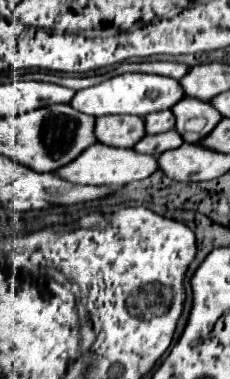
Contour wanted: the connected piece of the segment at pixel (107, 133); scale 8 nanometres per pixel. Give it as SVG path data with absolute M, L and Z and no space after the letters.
M100 116L96 118L96 138L106 146L132 148L146 136L140 116Z

